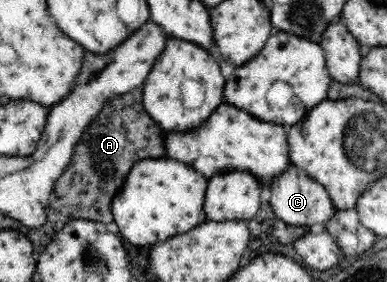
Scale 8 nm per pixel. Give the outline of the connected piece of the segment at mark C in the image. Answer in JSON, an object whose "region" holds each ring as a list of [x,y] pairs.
{"region":[[[293,164],[285,172],[281,172],[269,186],[271,191],[269,204],[274,213],[287,224],[309,226],[311,229],[322,229],[325,222],[331,220],[333,214],[338,210],[333,205],[333,199],[329,197],[327,189],[313,180],[304,170]]]}

